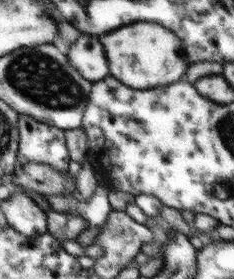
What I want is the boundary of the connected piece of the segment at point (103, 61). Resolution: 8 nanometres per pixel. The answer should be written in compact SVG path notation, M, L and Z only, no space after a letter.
M83 36L76 40L69 48L67 58L73 68L87 80L97 82L109 76L109 62L97 36Z

